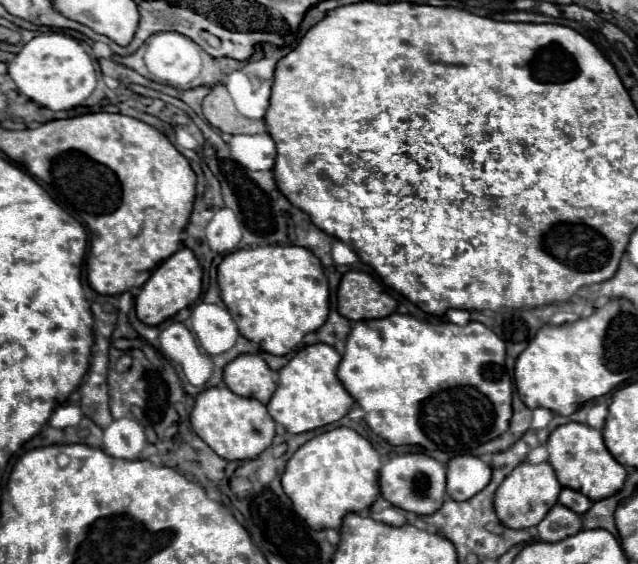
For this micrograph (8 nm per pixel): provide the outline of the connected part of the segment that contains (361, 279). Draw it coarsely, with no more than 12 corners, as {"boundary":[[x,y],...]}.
{"boundary":[[364,271],[344,273],[338,313],[378,319],[398,303]]}

